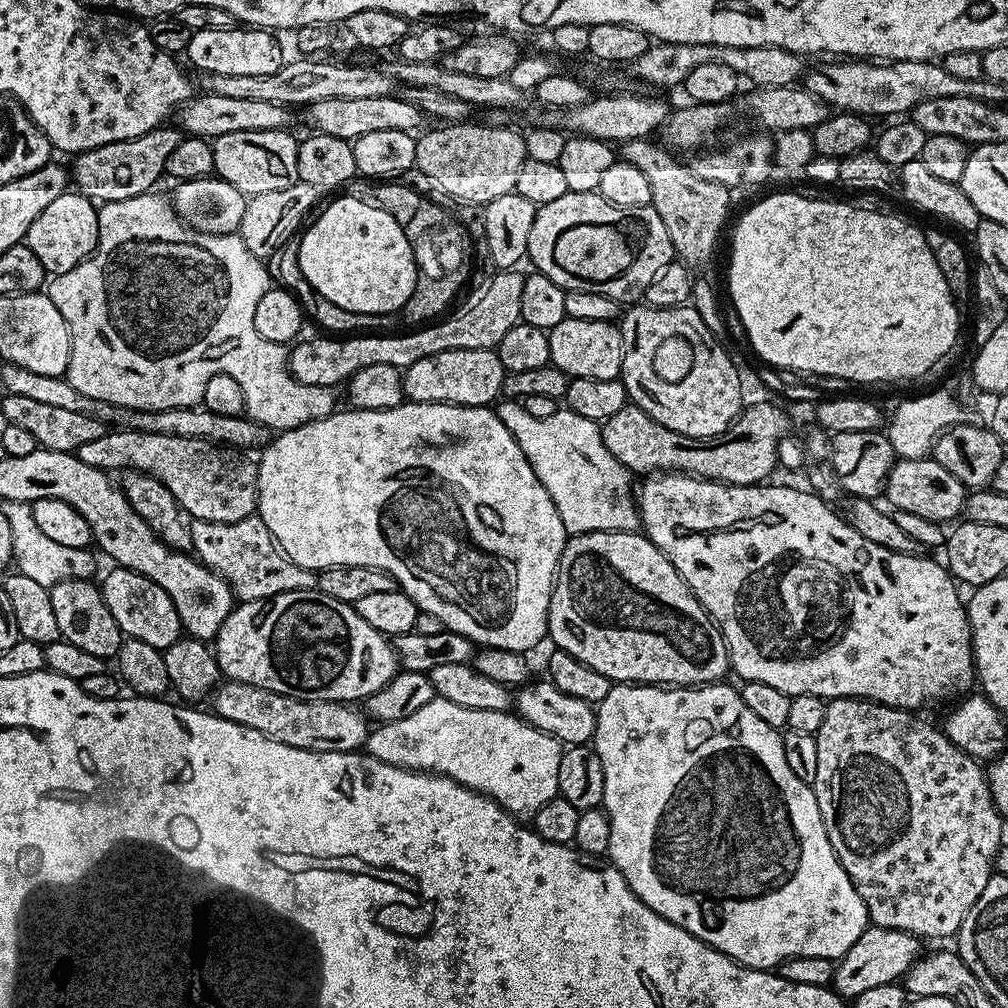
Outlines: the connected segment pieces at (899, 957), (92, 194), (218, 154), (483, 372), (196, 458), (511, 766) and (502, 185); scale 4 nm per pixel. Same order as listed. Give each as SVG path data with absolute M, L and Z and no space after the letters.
M870 926L864 931L862 938L858 938L858 942L854 942L854 946L850 946L850 950L846 950L846 954L835 961L836 973L832 976L831 987L841 998L855 998L865 990L895 984L922 955L920 944L921 937L912 932Z
M161 126L138 138L110 142L106 146L98 146L89 152L79 153L73 159L76 161L70 164L71 183L93 202L125 200L155 189L156 179L165 175L166 158L182 138L175 127L172 127L173 129L168 127Z
M238 130L235 134L222 134L211 141L214 156L214 172L220 179L230 182L245 197L266 194L266 190L286 190L286 186L297 183L298 143L297 137L291 136L288 130Z
M491 348L482 350L442 350L442 354L430 354L414 366L403 369L404 395L413 404L461 404L464 408L482 408L497 403L504 391L505 371L498 354Z
M108 430L102 438L94 438L94 442L86 442L76 451L75 455L86 466L94 466L105 470L120 468L119 470L135 470L145 472L162 482L174 498L181 504L193 520L206 522L238 522L242 518L253 515L256 507L256 469L257 465L243 460L241 453L229 450L224 446L217 446L198 437L167 436L162 433L138 433L130 431Z
M437 698L426 702L426 706L410 714L410 718L373 727L368 733L366 751L369 756L382 762L409 768L412 772L448 776L462 787L487 796L517 818L535 816L539 808L558 795L558 762L562 751L560 741L530 726L511 711L470 710L466 706L454 706L454 702Z
M473 122L451 123L433 132L425 131L417 139L415 167L418 172L420 168L421 174L433 180L439 191L470 204L483 206L513 191L518 170L522 170L526 159L523 135L512 128L491 128L488 124Z

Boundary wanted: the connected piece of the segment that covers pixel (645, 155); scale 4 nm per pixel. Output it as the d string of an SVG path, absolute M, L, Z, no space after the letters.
M652 138L625 140L619 145L619 155L630 166L638 166L638 170L646 174L652 195L650 206L658 210L658 218L662 218L666 234L670 234L673 253L689 266L704 264L716 252L720 231L728 220L733 193L718 182L698 178L685 163L679 164L663 143L655 144L654 141Z

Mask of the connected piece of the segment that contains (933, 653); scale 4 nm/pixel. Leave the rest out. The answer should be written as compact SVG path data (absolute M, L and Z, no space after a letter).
M665 472L663 474L652 474L647 477L648 480L644 485L638 488L638 520L642 525L643 535L654 542L654 546L658 546L658 550L662 550L662 554L666 554L666 558L674 566L674 570L678 570L678 574L682 574L684 581L690 586L692 593L698 598L698 602L705 610L708 611L712 621L724 636L724 641L728 647L728 662L733 673L740 675L741 681L757 680L758 682L766 682L766 686L775 686L777 690L782 690L782 694L787 696L797 696L798 694L814 694L815 696L823 696L825 698L839 698L842 696L850 696L861 700L876 700L880 704L889 704L892 708L906 708L909 710L919 709L919 704L923 700L944 700L947 696L959 697L961 694L967 693L971 684L974 684L974 657L972 655L972 627L968 621L968 610L965 601L960 600L961 589L958 587L957 581L951 572L943 563L940 564L936 560L931 560L928 554L913 554L911 552L895 552L894 550L886 550L882 546L878 546L874 542L870 542L870 538L862 538L862 534L858 534L858 530L854 530L852 525L848 523L843 515L840 516L835 512L836 508L829 506L821 500L816 493L811 490L803 490L800 488L783 488L780 484L772 484L773 482L765 482L763 484L719 484L716 480L701 480L699 476L686 476L683 472Z

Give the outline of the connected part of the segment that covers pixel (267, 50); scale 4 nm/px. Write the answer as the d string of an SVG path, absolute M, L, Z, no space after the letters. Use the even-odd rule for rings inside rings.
M255 26L235 28L198 28L188 43L186 59L201 73L213 72L227 76L269 76L286 62L286 55L280 49L271 31Z

